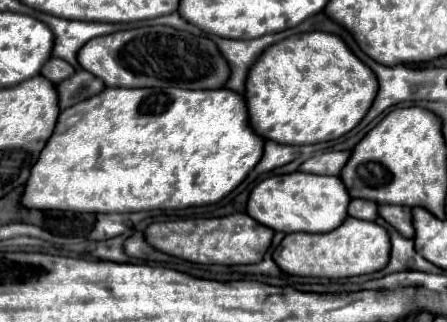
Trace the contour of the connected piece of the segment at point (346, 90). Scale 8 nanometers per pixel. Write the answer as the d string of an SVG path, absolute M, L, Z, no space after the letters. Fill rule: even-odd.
M306 32L294 34L266 48L264 54L254 62L252 70L246 78L244 100L248 106L248 120L252 130L264 140L274 140L278 144L302 146L302 144L318 144L340 138L350 132L368 112L372 98L376 94L376 78L372 78L372 70L364 66L346 46L346 42L328 32Z

